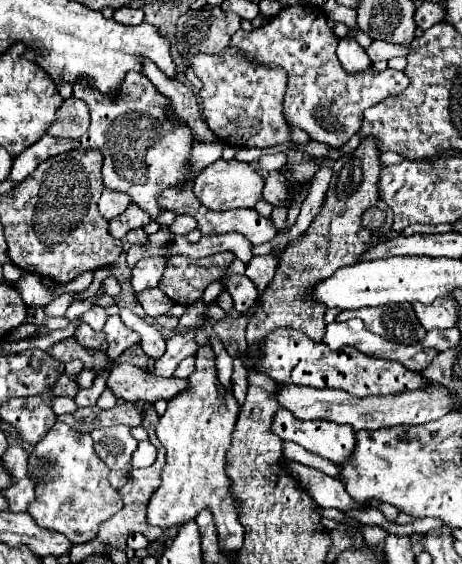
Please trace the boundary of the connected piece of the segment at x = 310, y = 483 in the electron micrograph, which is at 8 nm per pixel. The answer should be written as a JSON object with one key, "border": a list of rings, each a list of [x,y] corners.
{"border":[[[289,463],[291,465],[291,473],[301,479],[301,485],[305,487],[305,491],[315,499],[315,503],[319,503],[321,507],[335,507],[341,511],[353,511],[353,509],[367,509],[361,507],[361,503],[353,503],[353,499],[349,499],[349,493],[345,491],[345,485],[313,467],[301,465],[301,463]]]}

